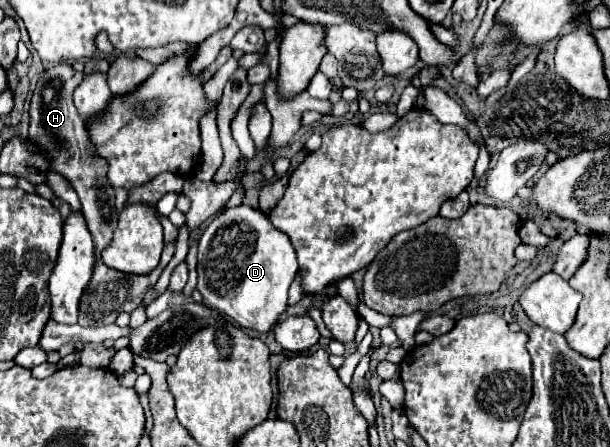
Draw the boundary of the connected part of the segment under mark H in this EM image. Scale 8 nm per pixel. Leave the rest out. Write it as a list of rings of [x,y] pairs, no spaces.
[[[56,64],[42,72],[30,100],[30,140],[52,156],[52,170],[62,174],[78,192],[82,214],[96,244],[96,258],[100,258],[100,252],[112,240],[118,214],[114,208],[114,190],[106,180],[108,164],[96,154],[92,142],[88,140],[86,126],[82,124],[80,114],[72,104],[72,92],[82,82],[82,78],[84,74],[76,72],[70,64]]]

